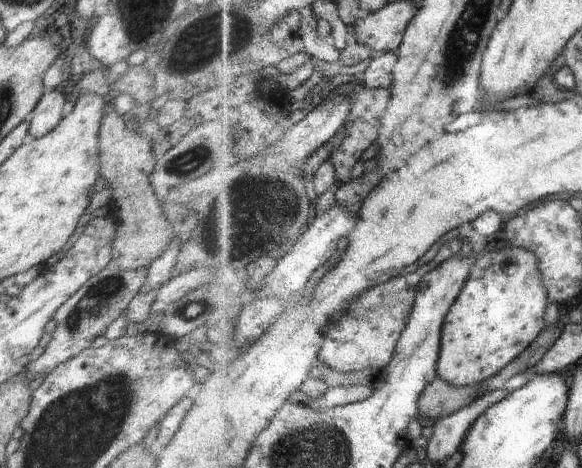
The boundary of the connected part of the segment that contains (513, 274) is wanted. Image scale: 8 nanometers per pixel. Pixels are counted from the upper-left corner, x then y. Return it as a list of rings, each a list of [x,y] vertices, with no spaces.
[[[506,245],[502,250],[478,254],[469,282],[445,320],[439,376],[455,386],[475,386],[484,383],[491,376],[497,376],[544,332],[547,326],[547,306],[549,289],[545,286],[540,258],[532,250]]]

